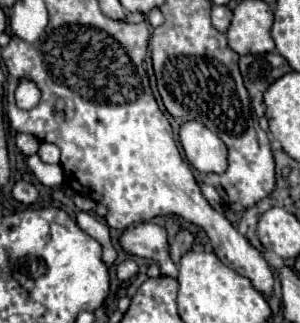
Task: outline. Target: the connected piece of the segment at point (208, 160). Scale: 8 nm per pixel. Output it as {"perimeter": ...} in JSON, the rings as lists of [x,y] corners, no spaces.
{"perimeter":[[[188,120],[180,126],[180,144],[186,152],[186,160],[202,174],[222,174],[228,166],[224,142],[212,134],[202,122]]]}

